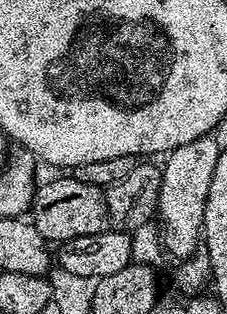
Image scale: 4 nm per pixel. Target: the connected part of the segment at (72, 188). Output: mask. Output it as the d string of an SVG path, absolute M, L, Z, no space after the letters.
M75 177L53 179L36 188L32 206L31 222L35 229L50 244L60 245L75 237L91 237L91 233L110 230L109 214L104 190L95 185L87 185Z

